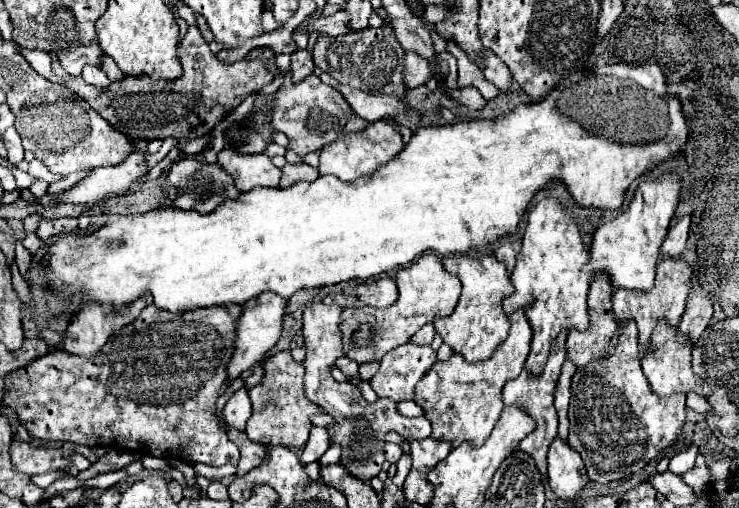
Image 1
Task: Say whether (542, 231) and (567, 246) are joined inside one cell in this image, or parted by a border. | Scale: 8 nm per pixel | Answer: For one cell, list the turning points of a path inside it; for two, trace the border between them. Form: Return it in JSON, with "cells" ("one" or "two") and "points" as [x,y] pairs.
{"cells":"one","points":[[555,235]]}

